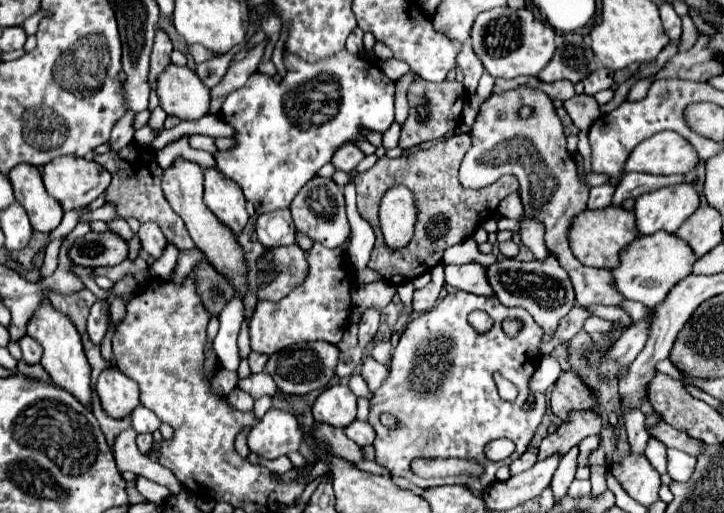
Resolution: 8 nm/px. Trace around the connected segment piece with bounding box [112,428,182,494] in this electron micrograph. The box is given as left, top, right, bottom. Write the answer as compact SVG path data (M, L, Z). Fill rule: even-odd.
M132 428L124 430L116 438L112 450L114 450L116 466L120 472L140 474L140 476L144 476L156 484L166 486L172 494L180 492L182 484L176 480L176 476L172 472L168 472L168 468L164 468L158 462L152 462L148 456L140 454L140 450L136 448L136 432Z

